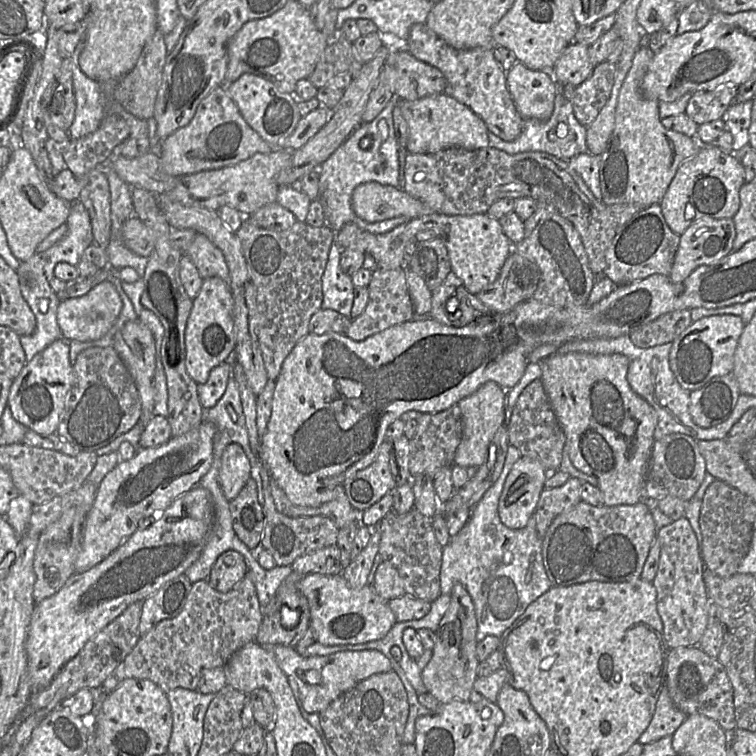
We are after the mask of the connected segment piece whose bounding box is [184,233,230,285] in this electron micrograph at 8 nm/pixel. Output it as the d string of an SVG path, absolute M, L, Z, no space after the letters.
M196 233L184 254L195 264L203 279L216 276L230 285L229 269L224 255L207 236Z

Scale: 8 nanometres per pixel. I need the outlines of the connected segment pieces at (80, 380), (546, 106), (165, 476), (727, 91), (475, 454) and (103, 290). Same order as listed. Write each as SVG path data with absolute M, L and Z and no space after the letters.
M112 346L83 350L72 368L72 383L55 433L79 451L96 451L137 424L141 414L139 392Z
M517 62L506 72L506 80L515 107L524 121L526 119L547 121L551 117L554 111L559 85L546 72L531 70L524 64Z
M202 421L197 428L172 436L163 445L138 449L132 459L120 461L104 477L85 518L75 573L85 572L104 560L137 529L147 527L175 499L199 484L212 463L215 432L213 423Z
M726 85L713 91L697 91L689 100L685 114L698 125L722 119L727 108L735 101L737 91L737 85Z
M489 381L457 403L461 410L462 436L454 454L454 465L480 467L486 461L493 439L505 423L505 393L497 383Z
M104 281L86 294L61 301L57 309L57 323L62 338L67 341L94 341L103 337L118 318L123 302L112 282Z

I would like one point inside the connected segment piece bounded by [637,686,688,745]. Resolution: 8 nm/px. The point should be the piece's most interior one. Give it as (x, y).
(666, 719)

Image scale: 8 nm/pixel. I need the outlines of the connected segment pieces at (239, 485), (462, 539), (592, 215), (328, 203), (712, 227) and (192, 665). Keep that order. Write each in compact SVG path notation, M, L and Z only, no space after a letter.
M236 443L227 445L222 453L219 483L228 501L234 499L250 478L251 465L243 448Z
M509 445L498 479L474 506L470 518L463 528L457 534L450 536L448 543L443 547L440 570L441 595L431 602L431 608L423 618L397 622L382 639L363 644L326 646L315 642L298 648L300 655L304 657L325 656L346 650L378 650L386 656L390 656L391 652L395 658L395 661L392 661L392 668L403 681L409 703L408 718L402 737L403 744L414 743L416 720L422 715L431 713L419 702L418 694L396 660L396 656L402 654L399 647L404 647L403 632L408 628L413 628L416 631L425 628L436 632L441 619L450 606L453 586L460 583L468 591L474 605L477 621L476 641L479 642L489 635L500 637L530 603L551 588L551 582L546 574L542 559L544 538L540 538L537 533L534 517L531 516L525 527L510 529L501 522L498 514L499 497L505 480L515 462L521 457L519 450Z
M450 147L435 153L408 153L404 166L403 190L410 196L422 201L431 211L446 215L483 214L494 202L504 198L529 197L536 202L550 202L559 214L569 220L578 231L589 267L596 277L603 273L606 266L606 251L617 232L640 211L640 206L633 204L608 205L604 203L602 199L594 196L580 175L569 167L569 161L538 151L512 155L492 147L476 150Z
M393 97L373 121L362 122L319 166L319 196L316 200L320 200L323 205L325 225L334 233L337 233L344 224L354 223L370 233L383 234L411 220L406 216L398 216L379 222L367 222L355 214L351 202L353 190L361 183L375 181L382 185L400 187L399 145L394 132L392 116L399 99Z
M732 218L701 219L694 222L680 236L669 279L674 283L681 283L698 266L716 263L732 252L734 238Z
M249 571L242 581L228 592L214 589L207 580L194 582L181 612L174 618L162 620L141 636L133 650L108 676L99 690L109 694L128 678L151 680L166 693L176 688L197 690L204 669L224 667L234 652L255 641L262 619L262 609Z

